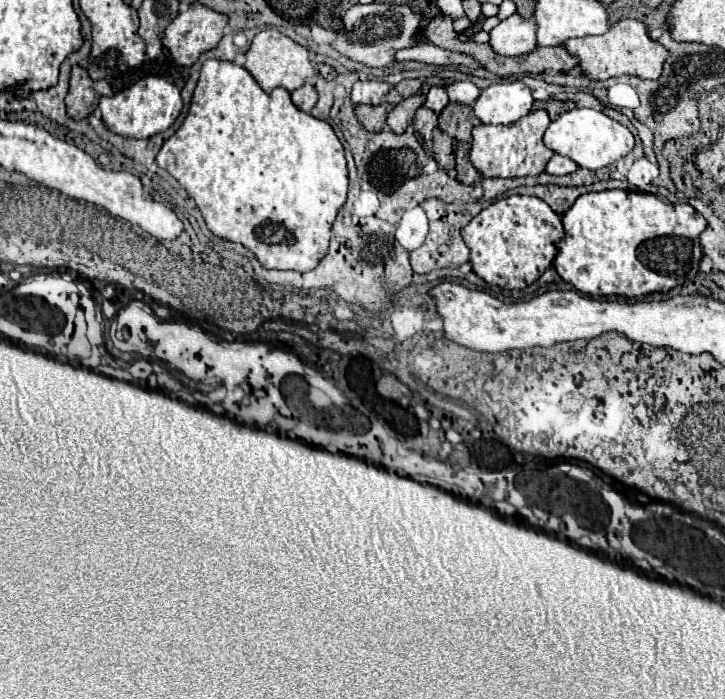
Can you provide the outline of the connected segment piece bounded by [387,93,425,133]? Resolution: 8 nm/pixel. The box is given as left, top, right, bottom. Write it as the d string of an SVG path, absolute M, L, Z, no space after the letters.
M421 93L411 95L411 97L403 99L401 103L397 103L397 105L393 107L393 111L389 113L389 117L387 117L389 129L391 129L393 133L403 133L403 131L409 127L415 111L417 111L423 103L425 103L425 95L421 95Z

